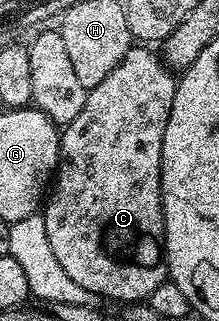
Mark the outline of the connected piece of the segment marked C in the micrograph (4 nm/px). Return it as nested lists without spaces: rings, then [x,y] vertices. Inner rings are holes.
[[[134,45],[129,48],[129,51],[123,57],[123,61],[119,61],[119,65],[115,69],[111,69],[111,73],[107,73],[107,77],[103,77],[103,81],[99,81],[99,85],[88,88],[89,96],[83,105],[83,110],[79,113],[79,117],[75,117],[75,121],[64,124],[63,130],[60,132],[61,136],[61,158],[57,161],[57,169],[55,178],[51,183],[51,190],[47,195],[47,202],[43,207],[43,214],[45,216],[45,224],[47,225],[47,241],[51,245],[52,251],[55,253],[59,265],[63,265],[63,270],[66,271],[67,277],[71,277],[71,281],[75,281],[75,285],[83,285],[83,289],[87,289],[95,297],[101,295],[105,299],[118,299],[121,305],[133,305],[138,301],[148,300],[151,293],[155,293],[155,289],[159,289],[159,285],[167,282],[167,272],[165,270],[165,226],[163,225],[163,209],[161,208],[161,154],[163,153],[163,133],[167,129],[167,117],[171,117],[171,105],[175,101],[175,89],[177,88],[177,79],[174,72],[170,71],[165,66],[164,58],[160,54],[157,55],[156,50],[150,49],[145,45]]]

